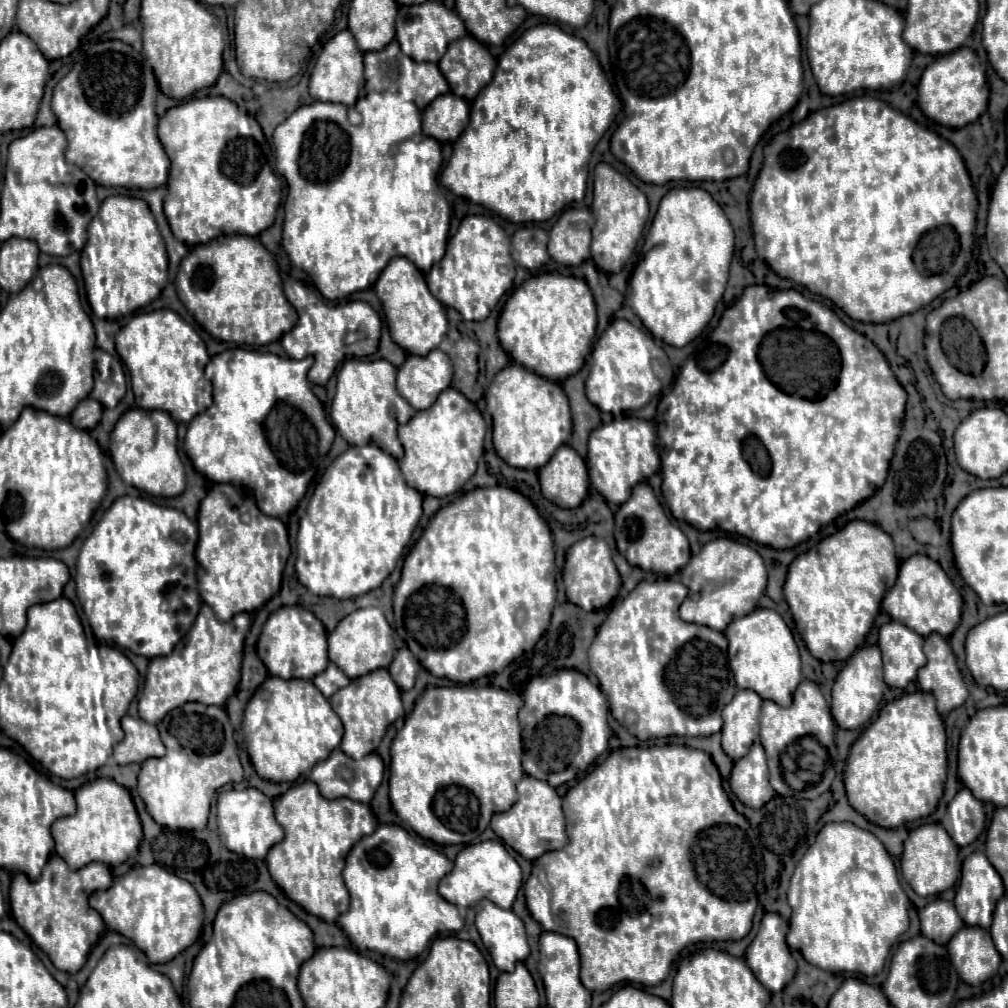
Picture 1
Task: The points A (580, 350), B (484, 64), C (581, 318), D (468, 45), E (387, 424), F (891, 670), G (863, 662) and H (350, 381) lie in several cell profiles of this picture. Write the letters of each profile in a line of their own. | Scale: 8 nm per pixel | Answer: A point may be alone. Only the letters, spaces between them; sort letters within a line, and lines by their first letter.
A C
B D
E H
F
G

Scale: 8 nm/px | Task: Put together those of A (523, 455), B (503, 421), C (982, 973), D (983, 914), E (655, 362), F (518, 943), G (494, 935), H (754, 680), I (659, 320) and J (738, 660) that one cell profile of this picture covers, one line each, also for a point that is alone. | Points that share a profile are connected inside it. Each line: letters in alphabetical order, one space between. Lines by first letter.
A B
C
D
E
F G
H J
I

